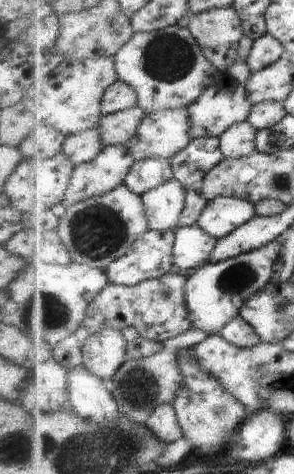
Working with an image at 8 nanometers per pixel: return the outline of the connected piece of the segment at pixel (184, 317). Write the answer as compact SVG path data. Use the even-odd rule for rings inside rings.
M177 270L134 286L110 284L90 305L84 324L74 333L74 336L55 346L53 349L55 359L69 371L81 367L84 365L83 348L86 339L105 328L120 329L124 332L128 327L136 327L142 338L156 340L156 342L164 342L188 332L194 326L186 298L187 284L186 274Z

